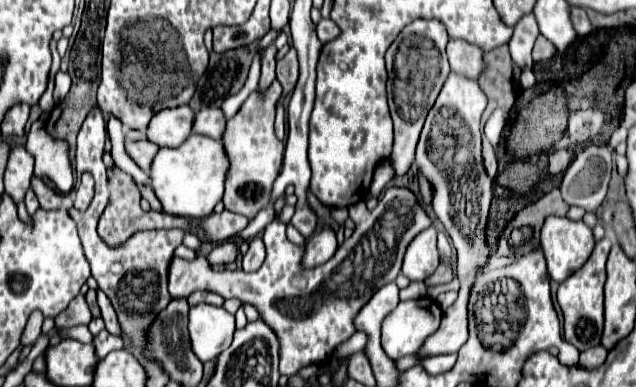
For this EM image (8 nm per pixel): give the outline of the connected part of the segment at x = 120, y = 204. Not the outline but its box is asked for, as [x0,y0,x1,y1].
[98,165,188,249]

